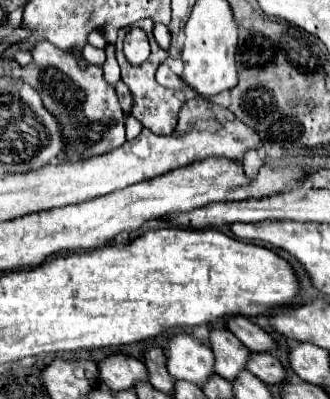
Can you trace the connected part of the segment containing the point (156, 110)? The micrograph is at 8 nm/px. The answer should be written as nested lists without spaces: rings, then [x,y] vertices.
[[[141,19],[135,23],[135,27],[141,27],[147,37],[149,37],[149,43],[151,43],[151,55],[149,59],[141,65],[141,67],[133,67],[127,63],[125,55],[123,55],[123,37],[125,33],[131,29],[131,27],[125,27],[119,31],[119,37],[117,37],[117,43],[115,43],[115,55],[118,61],[119,67],[121,67],[121,79],[123,83],[131,89],[131,95],[133,95],[133,109],[131,109],[131,115],[143,123],[143,127],[151,129],[155,135],[173,135],[175,127],[177,127],[177,119],[179,119],[179,111],[181,107],[185,105],[185,95],[183,91],[173,91],[173,89],[165,89],[161,87],[157,81],[155,81],[155,73],[157,73],[157,67],[167,61],[169,53],[165,49],[161,49],[153,37],[153,19]]]

